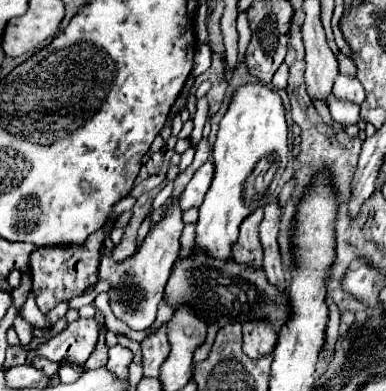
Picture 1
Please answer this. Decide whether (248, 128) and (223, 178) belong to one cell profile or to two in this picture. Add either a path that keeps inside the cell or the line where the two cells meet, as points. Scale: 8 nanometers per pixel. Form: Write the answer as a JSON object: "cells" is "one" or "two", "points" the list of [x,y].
{"cells":"one","points":[[238,170]]}

